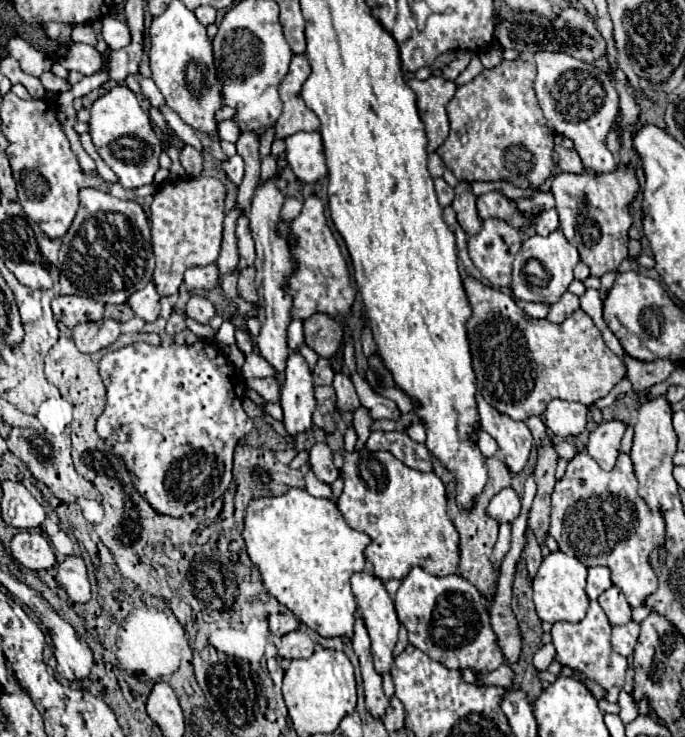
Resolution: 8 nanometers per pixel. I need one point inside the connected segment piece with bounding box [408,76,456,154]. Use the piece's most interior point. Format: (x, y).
(433, 95)

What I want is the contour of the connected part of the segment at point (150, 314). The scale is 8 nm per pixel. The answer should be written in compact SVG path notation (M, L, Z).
M148 282L142 290L134 292L130 298L128 298L128 304L130 308L134 310L136 316L144 318L146 322L152 322L156 320L156 316L160 314L160 304L158 304L160 296L156 292L156 286L154 282Z

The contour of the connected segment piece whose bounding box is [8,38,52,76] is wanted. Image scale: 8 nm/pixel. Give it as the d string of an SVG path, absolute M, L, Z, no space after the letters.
M12 38L12 42L8 42L8 52L20 62L20 68L32 76L40 76L52 66L52 62L42 52L26 44L22 38Z

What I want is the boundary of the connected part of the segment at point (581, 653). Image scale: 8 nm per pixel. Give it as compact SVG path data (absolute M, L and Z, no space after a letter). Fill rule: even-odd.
M596 600L590 602L590 608L586 612L586 618L572 624L572 622L556 622L552 626L552 644L556 646L556 660L560 660L564 666L570 666L578 672L584 672L588 678L596 680L606 692L608 702L618 700L618 692L624 684L624 674L628 668L628 662L624 656L616 654L610 646L610 622L600 608Z

